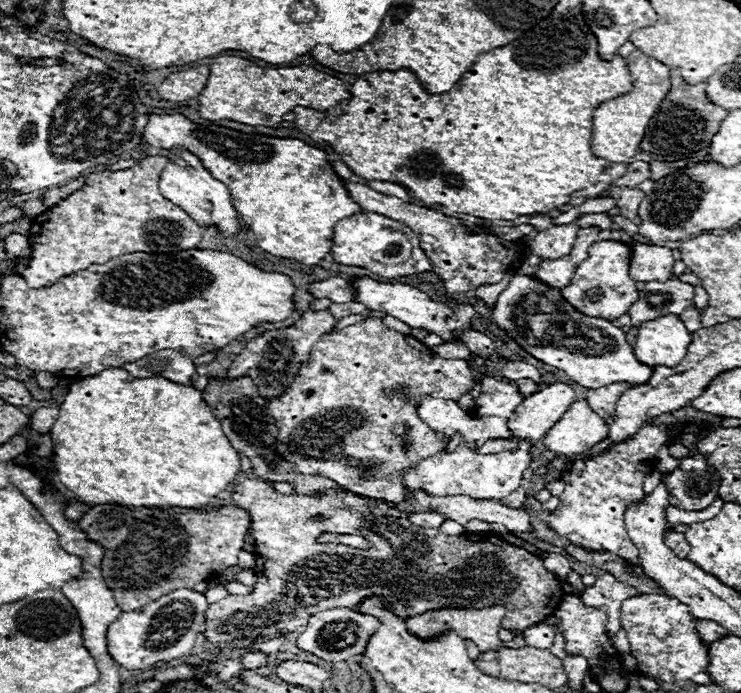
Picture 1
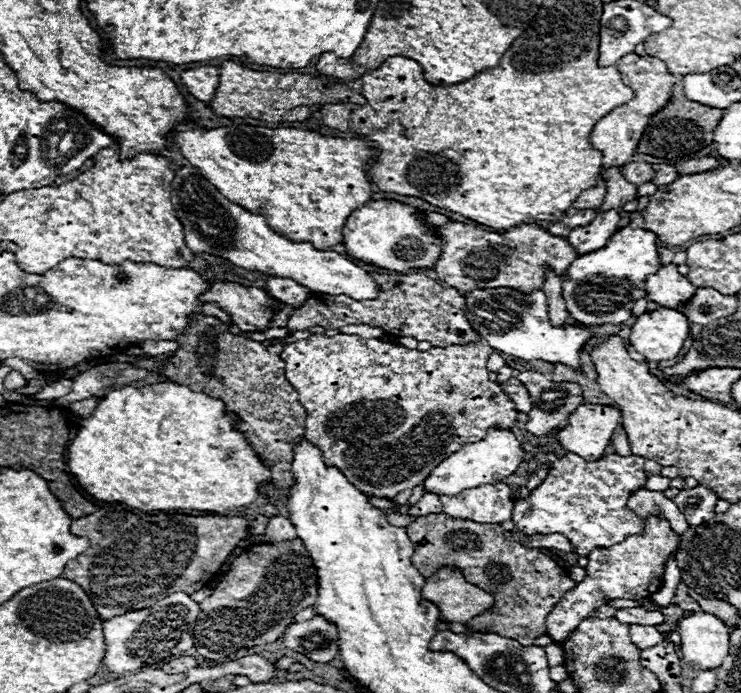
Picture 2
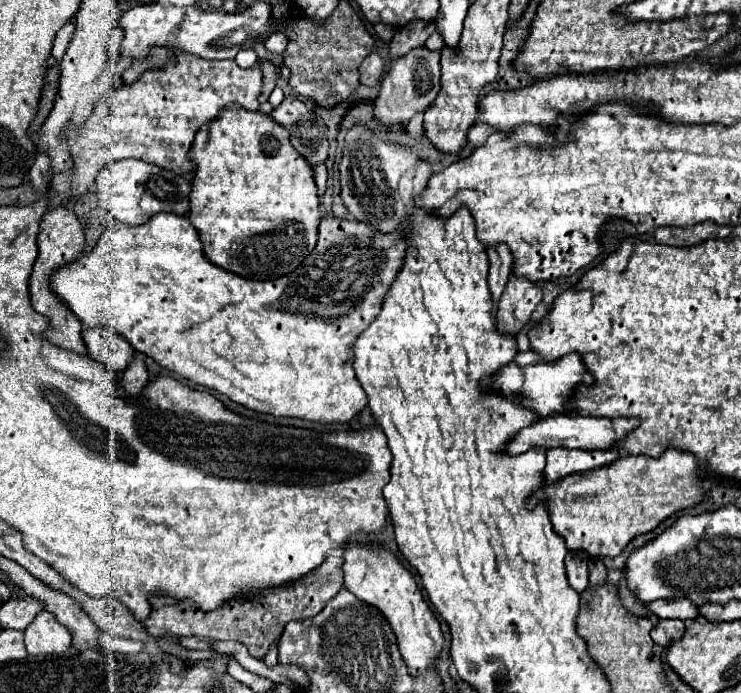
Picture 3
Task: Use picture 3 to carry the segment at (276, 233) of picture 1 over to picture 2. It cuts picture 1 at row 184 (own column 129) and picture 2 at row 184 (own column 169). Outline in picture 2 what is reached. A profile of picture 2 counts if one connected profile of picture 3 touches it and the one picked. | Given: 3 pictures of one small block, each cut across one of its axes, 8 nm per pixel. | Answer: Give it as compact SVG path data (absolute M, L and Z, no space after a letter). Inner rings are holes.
M224 126L224 128L192 128L172 136L180 154L204 174L230 202L244 206L244 210L262 214L268 226L292 240L310 242L318 250L328 250L342 242L342 226L346 218L370 200L370 182L366 178L366 164L372 158L372 148L354 138L332 138L300 128L264 128L264 126Z

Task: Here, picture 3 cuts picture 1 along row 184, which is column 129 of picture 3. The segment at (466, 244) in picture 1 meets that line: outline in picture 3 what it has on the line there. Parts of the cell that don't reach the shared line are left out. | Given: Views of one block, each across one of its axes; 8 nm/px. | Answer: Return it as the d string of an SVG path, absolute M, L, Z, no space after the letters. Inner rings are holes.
M92 328L82 334L88 348L88 356L104 364L114 376L122 376L134 360L132 346L118 334L108 332L106 328Z

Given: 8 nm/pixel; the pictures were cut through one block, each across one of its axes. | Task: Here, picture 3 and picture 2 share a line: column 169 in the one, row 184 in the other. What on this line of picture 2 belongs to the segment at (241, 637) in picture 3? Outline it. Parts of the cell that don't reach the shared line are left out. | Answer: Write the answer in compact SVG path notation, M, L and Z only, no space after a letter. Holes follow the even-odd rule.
M610 168L604 172L606 196L600 212L604 210L622 210L626 202L636 200L636 184L628 182L618 168Z

